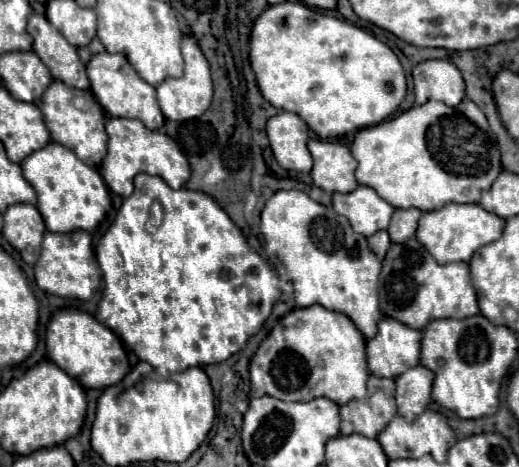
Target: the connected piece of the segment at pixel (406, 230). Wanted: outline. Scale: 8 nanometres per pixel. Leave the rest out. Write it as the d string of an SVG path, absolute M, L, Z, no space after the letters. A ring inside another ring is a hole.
M396 209L390 221L390 227L388 227L390 239L394 243L404 243L410 237L414 237L420 215L422 213L418 209Z

